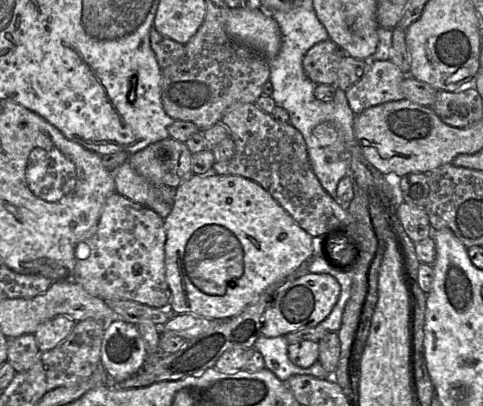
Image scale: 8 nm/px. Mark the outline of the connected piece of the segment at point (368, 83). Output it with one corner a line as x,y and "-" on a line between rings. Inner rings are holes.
391,60
370,61
360,80
345,92
351,110
359,115
369,107
405,99
401,90
405,77

